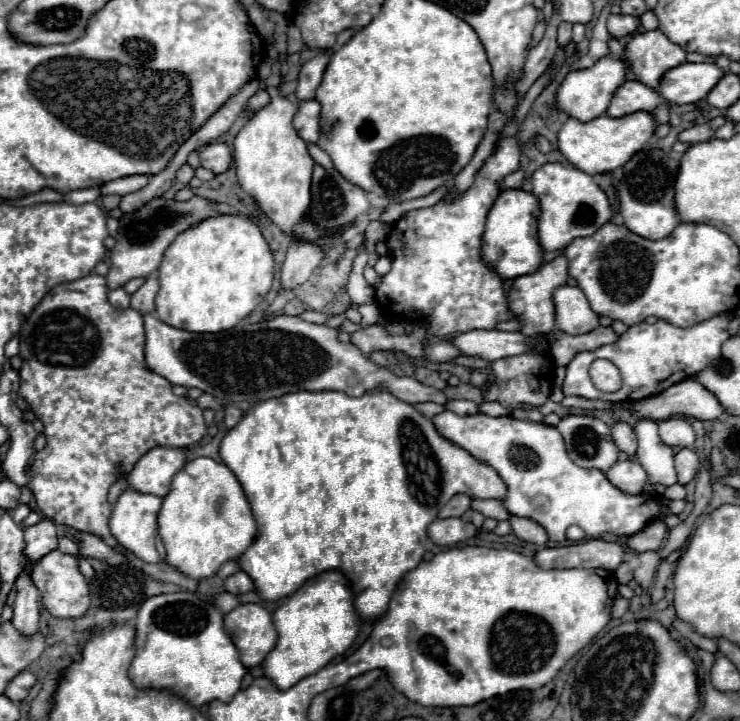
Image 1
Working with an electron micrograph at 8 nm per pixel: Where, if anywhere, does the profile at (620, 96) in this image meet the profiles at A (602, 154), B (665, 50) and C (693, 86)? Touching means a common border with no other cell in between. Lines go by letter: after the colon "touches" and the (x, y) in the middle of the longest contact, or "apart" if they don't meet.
A: touches (627, 114)
B: touches (645, 84)
C: touches (659, 94)

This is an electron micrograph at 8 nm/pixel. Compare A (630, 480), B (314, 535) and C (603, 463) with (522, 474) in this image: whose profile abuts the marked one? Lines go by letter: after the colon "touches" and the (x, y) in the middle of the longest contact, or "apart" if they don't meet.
A: touches (619, 489)
B: touches (472, 456)
C: touches (571, 459)

